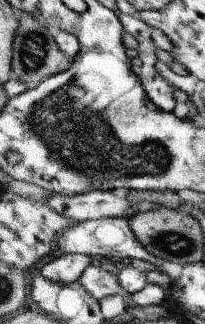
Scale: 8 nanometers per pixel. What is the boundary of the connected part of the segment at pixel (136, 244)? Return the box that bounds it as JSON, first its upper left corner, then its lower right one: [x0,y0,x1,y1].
[58,218,164,265]

